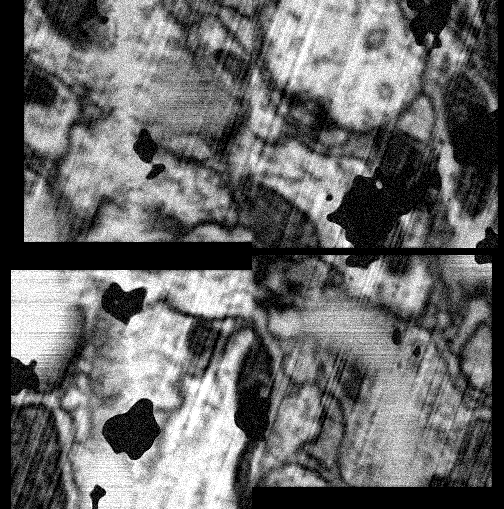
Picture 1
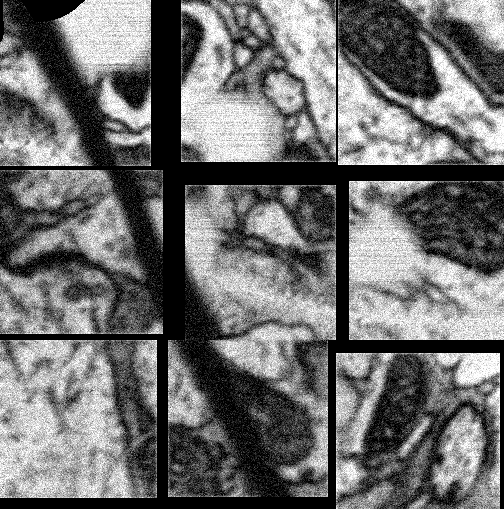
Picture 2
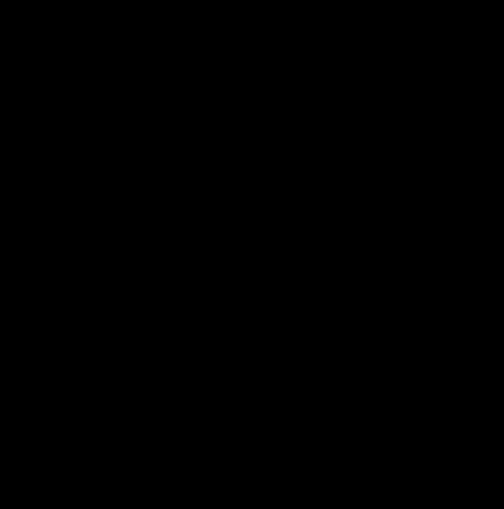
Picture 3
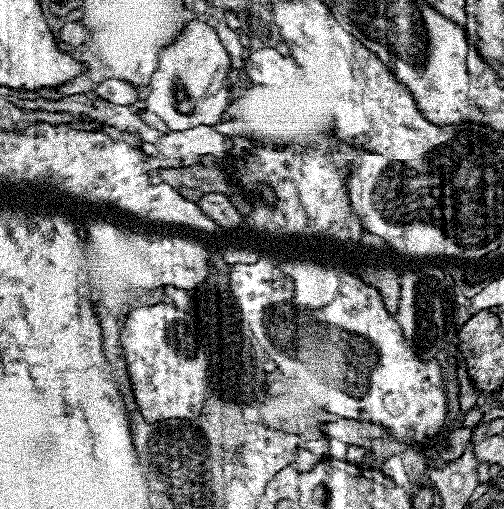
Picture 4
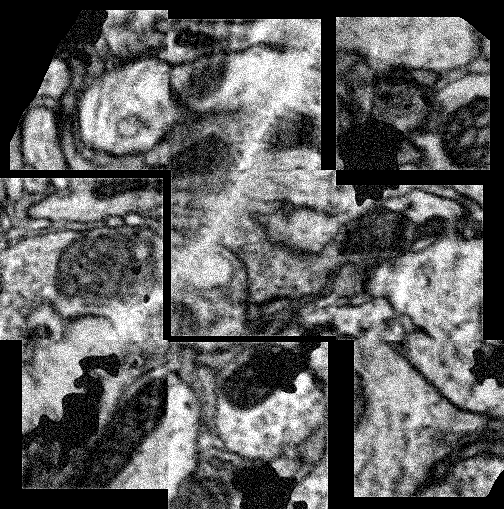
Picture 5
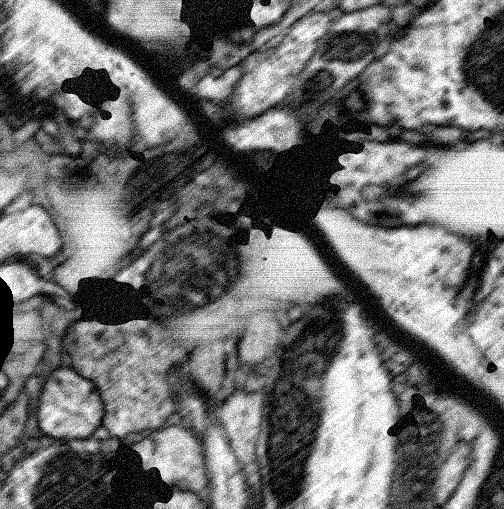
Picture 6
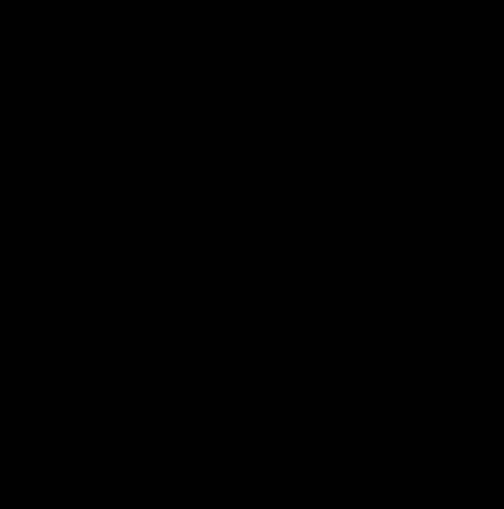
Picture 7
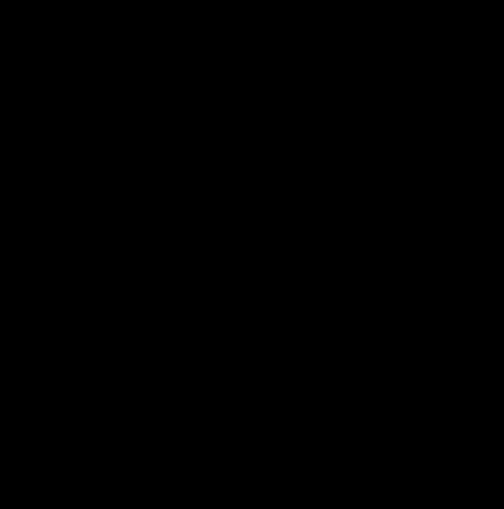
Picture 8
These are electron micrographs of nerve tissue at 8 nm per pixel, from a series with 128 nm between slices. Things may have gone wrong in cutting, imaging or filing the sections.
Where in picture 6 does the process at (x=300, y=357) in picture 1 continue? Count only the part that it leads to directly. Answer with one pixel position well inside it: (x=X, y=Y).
(x=258, y=342)

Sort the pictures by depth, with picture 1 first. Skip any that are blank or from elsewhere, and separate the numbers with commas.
1, 6, 5, 2, 4

